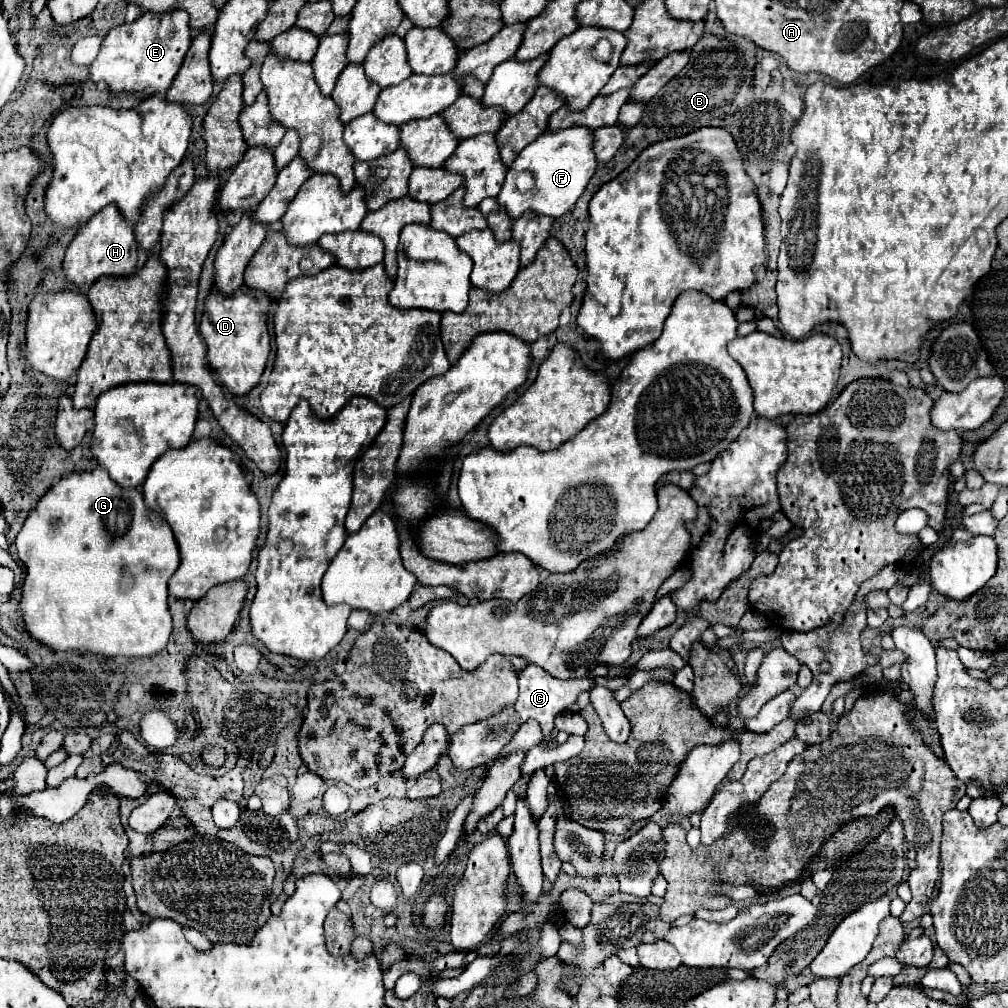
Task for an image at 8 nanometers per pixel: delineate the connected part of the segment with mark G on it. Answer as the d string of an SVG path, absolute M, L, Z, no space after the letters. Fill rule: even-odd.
M95 467L93 471L85 471L85 473L71 473L71 475L63 477L57 485L53 485L39 499L39 503L29 513L23 529L19 531L19 535L15 539L15 547L17 547L19 563L27 571L25 581L21 585L19 613L21 613L21 621L23 621L23 627L25 627L27 635L31 639L35 639L37 643L49 647L51 651L93 653L93 655L97 655L97 657L101 657L105 661L117 659L117 657L125 657L125 659L153 657L159 651L163 651L165 645L169 643L173 623L171 623L171 615L169 615L169 609L167 609L167 581L179 567L179 547L177 547L173 531L165 523L165 519L161 519L161 515L157 515L157 511L149 511L149 507L145 507L141 491L121 491L121 487L115 487L115 483L109 479L109 475L105 475L105 471L101 471L101 467ZM123 569L129 569L135 575L135 587L131 591L127 591L127 593L119 591L119 577L121 577Z

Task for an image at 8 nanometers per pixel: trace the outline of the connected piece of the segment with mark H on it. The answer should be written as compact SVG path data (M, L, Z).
M103 207L89 225L77 231L75 239L69 243L63 259L65 279L79 287L81 291L89 289L99 277L109 275L131 275L137 265L137 241L133 235L133 227L129 227L117 207Z

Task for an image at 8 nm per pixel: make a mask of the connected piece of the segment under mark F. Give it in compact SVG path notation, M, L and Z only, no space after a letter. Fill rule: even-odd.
M567 127L557 133L543 133L537 141L527 145L517 155L517 159L507 171L497 201L501 203L501 207L505 207L511 221L519 219L525 211L535 211L539 215L557 219L575 205L575 201L585 191L589 179L593 177L595 169L597 159L593 153L593 133L585 131L585 127ZM523 171L529 171L535 179L535 187L529 191L519 191L517 187L517 175Z

